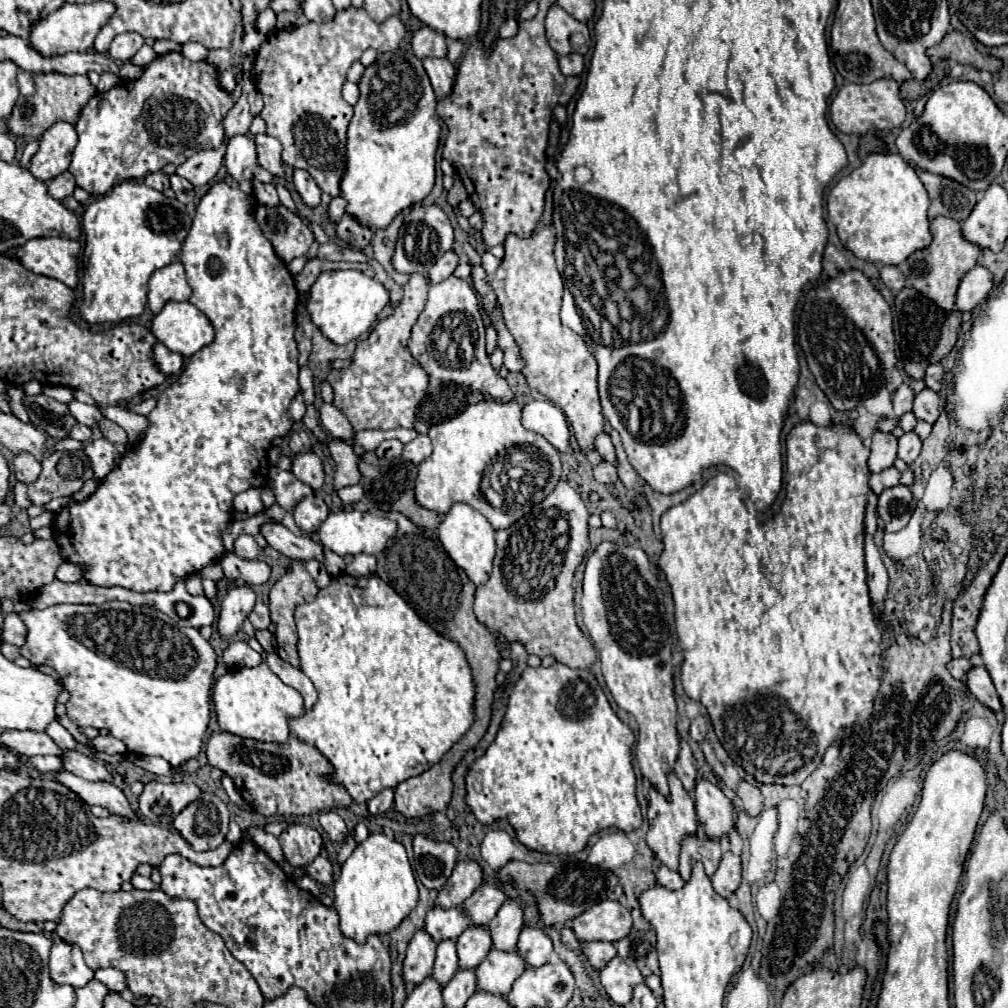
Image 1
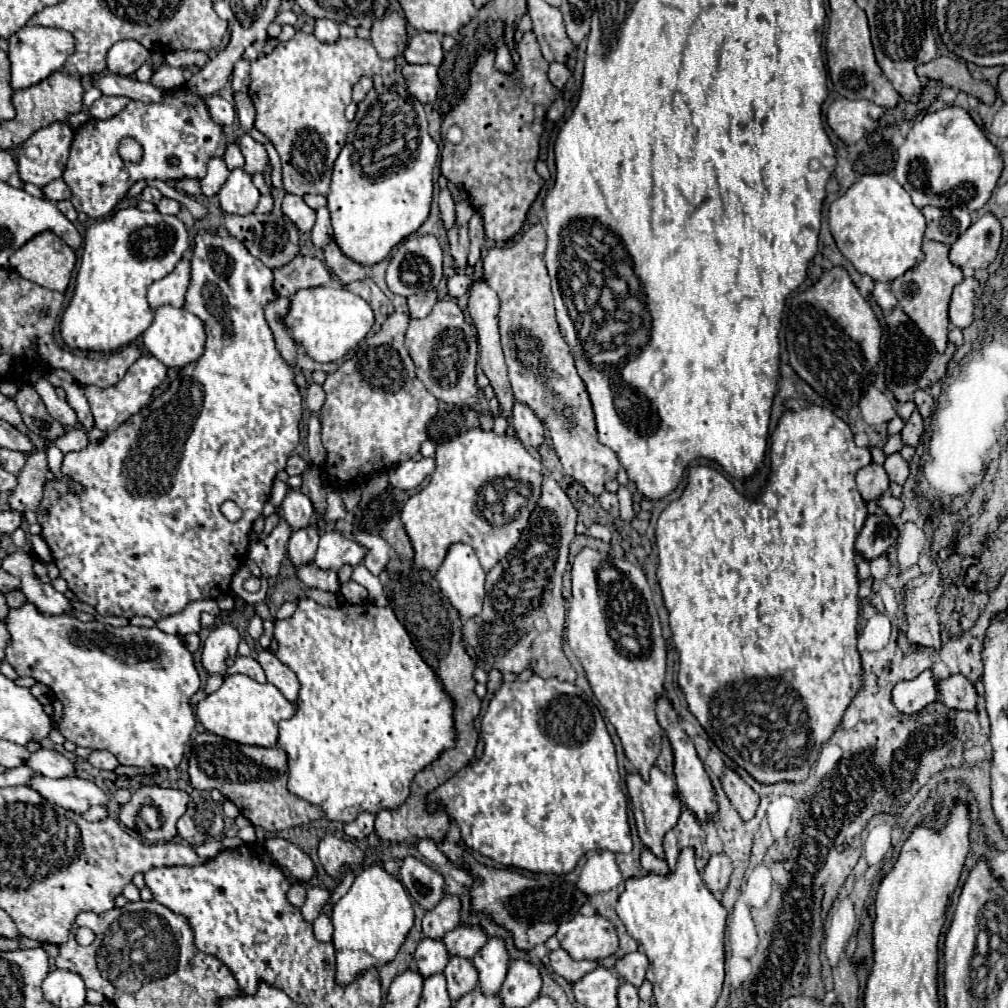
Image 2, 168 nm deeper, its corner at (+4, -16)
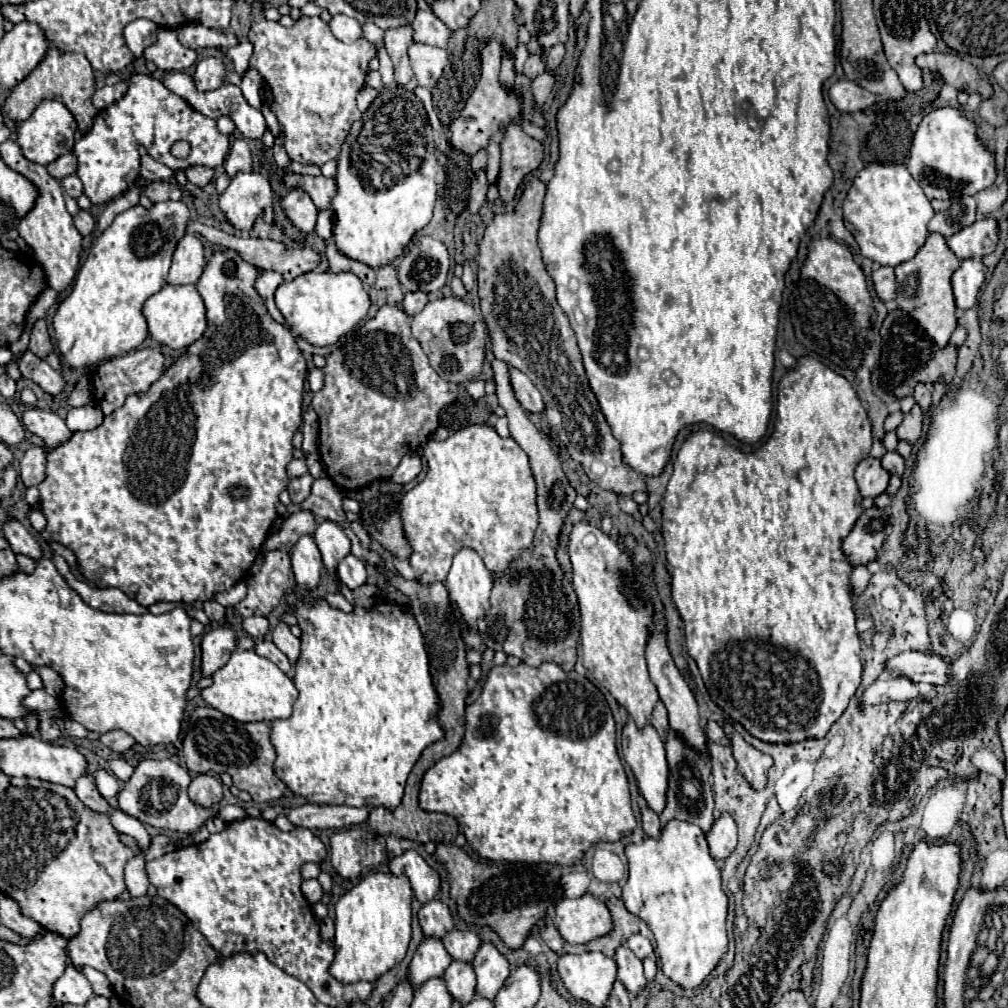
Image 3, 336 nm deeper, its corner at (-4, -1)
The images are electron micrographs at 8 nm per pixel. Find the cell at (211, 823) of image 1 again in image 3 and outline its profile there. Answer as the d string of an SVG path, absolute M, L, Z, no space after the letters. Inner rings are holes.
M197 775L189 785L189 797L195 805L217 809L223 799L223 785L217 775Z

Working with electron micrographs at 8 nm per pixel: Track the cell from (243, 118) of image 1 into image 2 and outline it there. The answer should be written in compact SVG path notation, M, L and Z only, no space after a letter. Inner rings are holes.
M231 144L231 146L225 150L223 160L225 160L225 164L227 164L227 168L229 168L229 170L243 168L243 164L245 164L243 154L241 154L241 150L239 150L239 146L237 146L237 144Z

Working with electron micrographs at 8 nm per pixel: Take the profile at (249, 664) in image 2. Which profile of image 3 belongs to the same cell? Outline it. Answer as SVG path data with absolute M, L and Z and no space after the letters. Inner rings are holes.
M261 639L261 641L257 641L257 645L253 647L253 651L255 653L259 653L259 655L263 655L263 657L267 657L267 659L271 659L283 673L291 673L291 663L287 661L287 657L273 645L273 641L265 641L265 639Z

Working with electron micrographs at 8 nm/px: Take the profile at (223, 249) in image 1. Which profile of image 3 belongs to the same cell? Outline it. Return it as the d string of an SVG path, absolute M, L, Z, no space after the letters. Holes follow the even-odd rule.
M231 249L213 253L195 285L199 295L205 301L207 323L209 323L207 333L197 343L193 343L187 349L187 353L181 355L163 373L163 377L149 387L149 391L127 397L125 405L115 409L111 415L107 415L97 429L85 431L85 433L81 431L73 433L73 437L67 443L59 445L47 455L47 479L39 483L39 493L41 493L39 509L47 519L47 531L53 535L57 543L65 545L75 553L79 571L87 581L93 581L97 587L121 589L127 597L131 597L133 601L139 601L139 605L143 607L149 607L159 601L193 605L195 601L207 601L215 593L231 589L249 573L249 567L259 555L259 547L265 541L267 531L277 519L275 505L279 503L279 493L287 489L287 481L289 481L285 467L293 459L291 439L303 423L301 403L303 403L303 385L307 377L307 363L291 331L271 319L271 315L267 313L267 307L263 305L263 299L259 297L259 293L255 293L255 277L259 277L259 273L263 273L263 269L243 261L239 253ZM235 485L247 487L249 497L241 501L233 499L229 495L229 489Z

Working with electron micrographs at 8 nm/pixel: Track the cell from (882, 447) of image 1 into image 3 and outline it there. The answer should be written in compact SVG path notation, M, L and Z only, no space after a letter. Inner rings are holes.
M867 457L855 469L855 479L863 497L877 497L887 491L889 473L883 469L881 459Z

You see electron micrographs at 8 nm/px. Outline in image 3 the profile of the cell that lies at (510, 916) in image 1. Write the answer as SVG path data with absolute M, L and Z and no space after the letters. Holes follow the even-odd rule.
M493 943L481 945L473 959L473 967L477 973L477 993L487 999L493 999L499 993L511 971L509 961Z

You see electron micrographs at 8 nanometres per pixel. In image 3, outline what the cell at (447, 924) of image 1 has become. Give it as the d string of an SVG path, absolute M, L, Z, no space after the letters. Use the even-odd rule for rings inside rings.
M425 937L423 943L417 947L411 965L409 965L409 981L417 989L421 983L425 983L431 977L441 977L453 957L443 947L441 939Z

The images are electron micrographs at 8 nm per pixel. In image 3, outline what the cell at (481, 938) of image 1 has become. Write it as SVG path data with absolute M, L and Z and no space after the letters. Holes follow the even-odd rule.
M451 961L445 971L445 983L453 999L469 1003L475 997L475 969L469 961Z

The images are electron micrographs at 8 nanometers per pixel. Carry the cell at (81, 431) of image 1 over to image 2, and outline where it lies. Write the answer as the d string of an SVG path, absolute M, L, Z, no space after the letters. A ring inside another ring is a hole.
M75 426L75 428L67 428L63 436L59 436L55 440L55 446L67 454L67 452L77 452L77 450L83 450L85 446L89 444L89 438L87 438L87 430L81 428L81 426Z

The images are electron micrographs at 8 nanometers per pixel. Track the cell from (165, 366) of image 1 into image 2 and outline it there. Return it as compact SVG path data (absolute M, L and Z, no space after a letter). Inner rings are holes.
M141 356L125 374L123 380L119 380L115 386L99 388L99 386L85 386L85 396L91 404L91 412L95 418L95 426L103 432L113 432L119 424L127 422L135 412L139 412L149 400L153 390L165 380L167 368L153 356Z

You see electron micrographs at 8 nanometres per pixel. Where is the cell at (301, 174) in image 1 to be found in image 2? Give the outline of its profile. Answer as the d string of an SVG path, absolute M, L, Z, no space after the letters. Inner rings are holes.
M285 194L283 204L281 204L283 214L297 226L299 232L311 232L313 224L315 224L315 210L309 208L301 196L293 196L293 194Z

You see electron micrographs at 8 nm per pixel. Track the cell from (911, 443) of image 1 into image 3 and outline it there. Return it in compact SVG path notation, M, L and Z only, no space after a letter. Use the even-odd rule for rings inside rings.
M887 451L881 459L883 467L889 471L889 473L897 473L897 475L903 475L903 469L905 469L905 459L897 453L897 451Z

